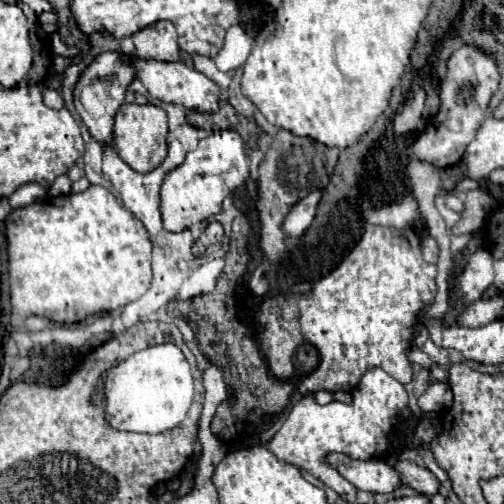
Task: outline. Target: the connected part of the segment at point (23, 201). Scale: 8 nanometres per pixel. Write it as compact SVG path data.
M26 183L20 189L16 189L16 193L12 193L10 205L12 205L12 209L18 209L18 207L24 207L24 205L30 205L32 201L36 201L44 195L46 195L44 187L36 185L36 183Z

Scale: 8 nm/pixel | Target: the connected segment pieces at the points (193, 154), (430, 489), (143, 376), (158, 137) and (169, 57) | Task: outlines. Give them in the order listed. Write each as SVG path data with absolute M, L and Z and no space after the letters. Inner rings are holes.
M214 131L210 137L202 139L200 145L186 155L186 161L172 169L164 179L160 197L162 197L162 221L168 231L182 231L196 227L202 219L216 215L222 207L222 199L240 187L250 169L250 155L244 145L244 139L232 131Z
M398 461L394 465L396 469L400 469L400 475L402 475L402 483L416 489L418 493L422 495L436 495L438 493L438 487L440 487L440 481L424 467L416 465L416 463L410 463L410 461Z
M156 345L134 353L106 375L106 419L114 429L136 433L162 433L186 417L192 403L192 373L182 351L172 345Z
M124 103L116 113L114 125L114 149L124 163L128 163L138 173L148 173L156 169L166 157L166 135L168 123L162 107L156 105L128 105Z
M156 21L132 35L136 45L136 55L140 59L156 59L156 61L178 61L178 35L176 27L170 21Z

